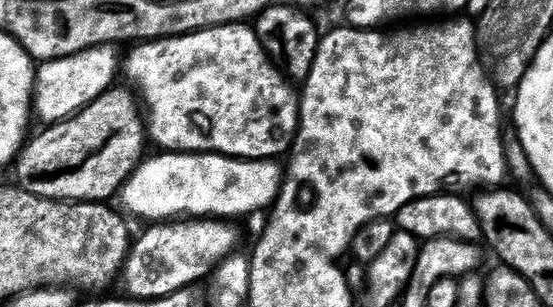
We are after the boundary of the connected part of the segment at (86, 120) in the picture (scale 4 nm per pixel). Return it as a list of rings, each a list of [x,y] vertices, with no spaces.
[[[111,88],[101,94],[95,102],[88,104],[78,114],[64,122],[51,125],[43,134],[29,139],[16,159],[18,166],[17,185],[41,198],[52,198],[59,202],[100,202],[105,203],[117,195],[125,186],[130,175],[138,169],[147,153],[148,135],[139,105],[130,96],[131,91]]]

